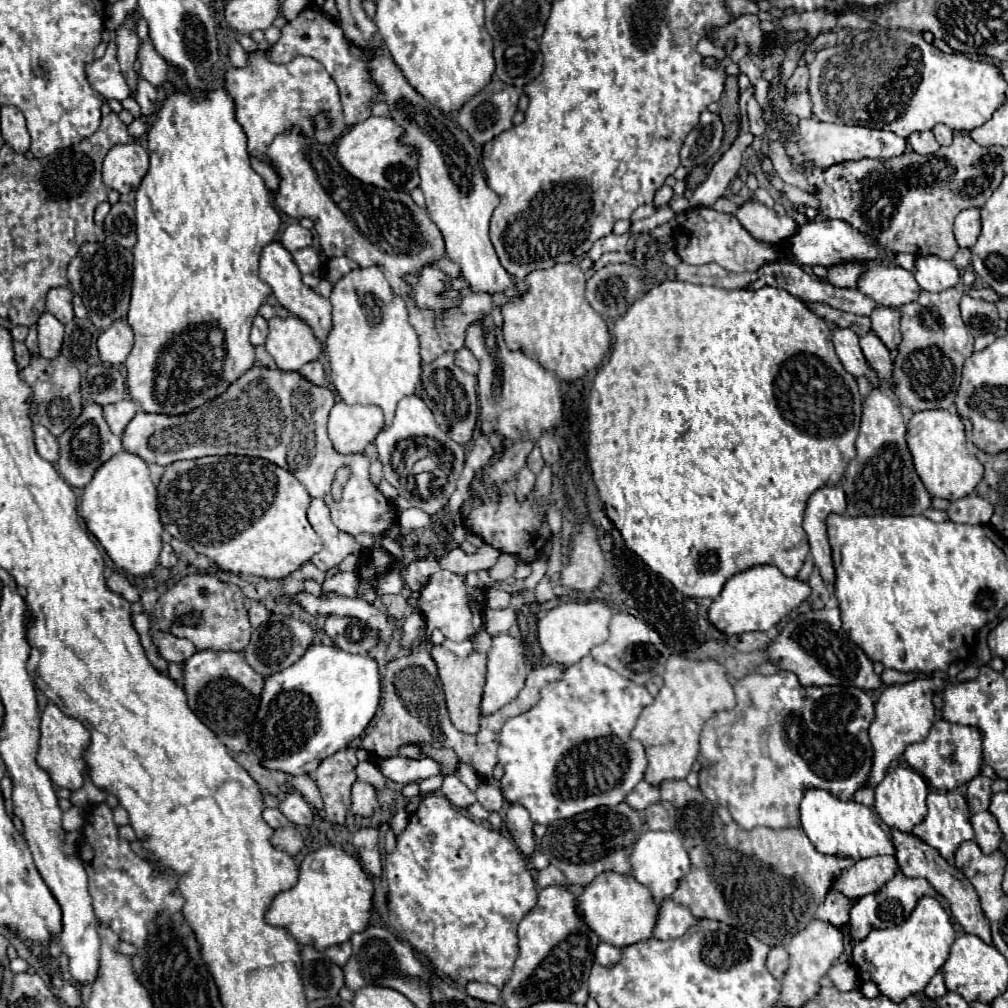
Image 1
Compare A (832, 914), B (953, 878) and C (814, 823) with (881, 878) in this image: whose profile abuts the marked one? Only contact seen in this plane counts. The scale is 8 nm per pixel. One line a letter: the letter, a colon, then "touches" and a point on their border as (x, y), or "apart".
A: touches (843, 893)
B: touches (897, 863)
C: touches (875, 855)

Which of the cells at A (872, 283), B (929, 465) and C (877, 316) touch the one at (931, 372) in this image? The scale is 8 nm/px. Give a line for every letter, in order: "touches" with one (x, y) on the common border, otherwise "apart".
A: touches (911, 302)
B: touches (931, 409)
C: touches (899, 327)

